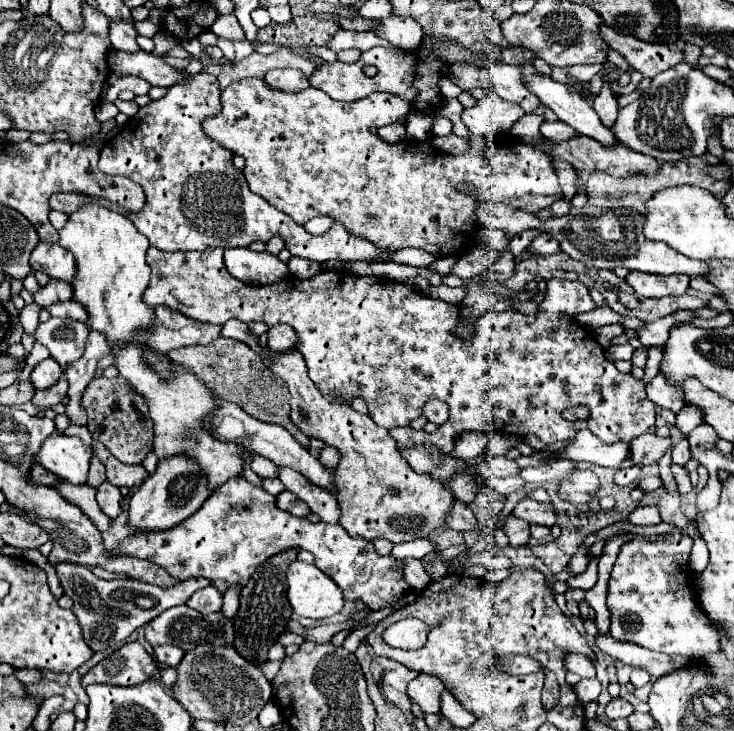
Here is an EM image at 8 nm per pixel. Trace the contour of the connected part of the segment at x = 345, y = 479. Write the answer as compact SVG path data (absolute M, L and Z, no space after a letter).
M259 336L259 346L269 350L269 370L275 372L277 376L281 376L291 392L291 420L309 436L321 438L325 444L335 446L341 452L341 462L335 468L337 474L337 490L339 490L339 508L341 508L341 526L351 534L351 536L359 536L365 538L369 542L377 540L377 538L385 538L393 544L397 542L407 542L407 540L415 540L415 538L431 538L431 532L445 528L445 520L449 518L449 510L455 504L455 496L451 494L451 490L443 488L439 482L417 474L407 460L401 458L395 440L391 438L389 430L375 424L371 420L369 414L359 414L355 412L349 404L343 402L335 402L325 398L319 388L311 382L311 378L307 376L307 364L303 360L303 354L297 352L295 348L291 352L275 352L271 348L267 348L267 338Z

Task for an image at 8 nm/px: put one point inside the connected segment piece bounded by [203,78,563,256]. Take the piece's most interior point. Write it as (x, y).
(307, 155)

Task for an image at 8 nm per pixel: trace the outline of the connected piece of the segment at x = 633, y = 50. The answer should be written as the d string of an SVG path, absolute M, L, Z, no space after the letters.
M603 22L599 24L599 32L601 32L603 40L607 40L607 44L613 50L617 50L643 76L653 78L659 72L681 62L681 52L677 48L667 48L665 44L649 44L649 42L637 40L633 36L619 34Z

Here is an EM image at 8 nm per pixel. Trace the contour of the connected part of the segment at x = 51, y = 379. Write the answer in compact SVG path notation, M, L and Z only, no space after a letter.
M47 358L35 366L31 374L31 382L37 390L43 390L49 388L51 384L57 384L59 376L63 376L63 368L53 358Z

